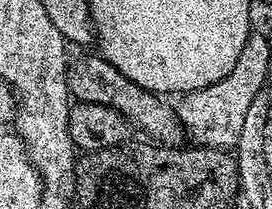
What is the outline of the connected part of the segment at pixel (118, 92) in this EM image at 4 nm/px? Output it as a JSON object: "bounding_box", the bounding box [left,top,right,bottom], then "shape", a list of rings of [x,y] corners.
{"bounding_box":[68,55,184,147],"shape":[[[101,55],[82,57],[71,64],[68,69],[69,91],[72,98],[87,101],[97,105],[107,105],[116,110],[124,119],[130,122],[135,130],[142,130],[147,138],[170,147],[184,136],[183,126],[180,124],[179,114],[169,105],[169,100],[163,99],[157,93],[149,93],[144,87],[132,83],[112,63],[108,63]]]}

